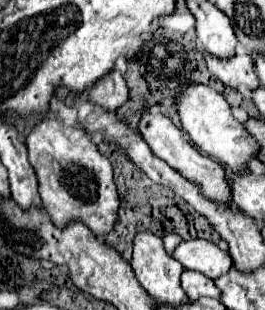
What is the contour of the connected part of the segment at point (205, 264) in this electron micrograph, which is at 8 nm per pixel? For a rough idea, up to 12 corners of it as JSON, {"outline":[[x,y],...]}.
{"outline":[[204,239],[182,241],[174,259],[210,279],[224,275],[230,253]]}

